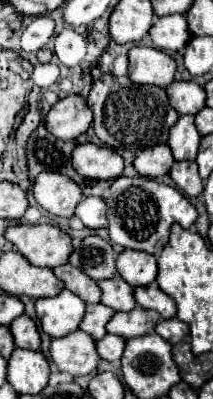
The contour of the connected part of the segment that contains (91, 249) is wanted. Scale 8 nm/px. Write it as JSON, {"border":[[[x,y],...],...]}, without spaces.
{"border":[[[95,235],[83,239],[81,247],[73,251],[69,263],[83,269],[95,281],[111,279],[117,273],[113,247],[105,239]]]}

